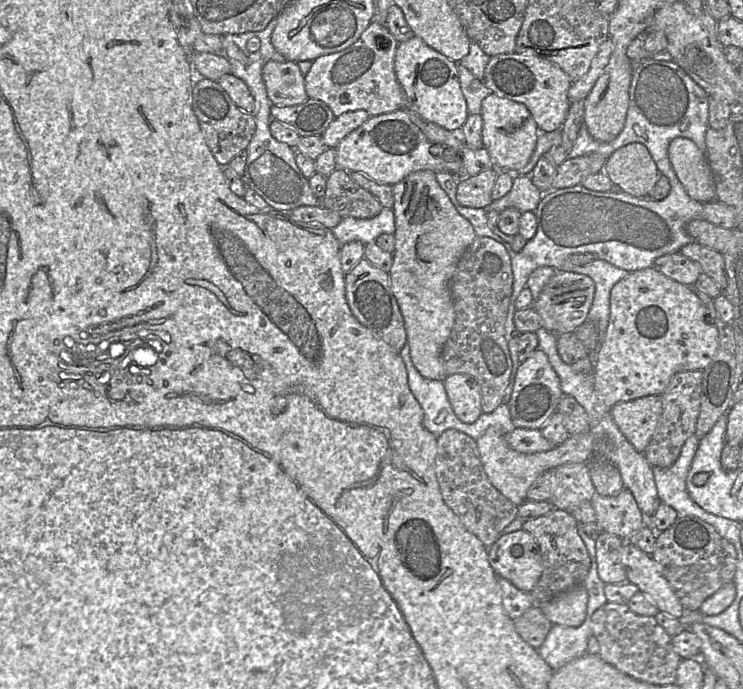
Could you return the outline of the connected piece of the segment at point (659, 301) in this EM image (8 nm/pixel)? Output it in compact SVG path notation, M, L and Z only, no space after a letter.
M654 267L629 272L610 293L609 323L596 352L595 392L608 408L648 395L661 396L676 373L707 368L718 346L717 325L692 287L667 277Z

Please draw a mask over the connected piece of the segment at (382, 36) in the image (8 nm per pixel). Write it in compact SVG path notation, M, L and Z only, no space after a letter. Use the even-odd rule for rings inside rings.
M372 21L350 47L313 61L304 76L308 98L324 102L335 117L356 110L377 116L405 108L406 96L397 81L394 67L398 44L386 25Z

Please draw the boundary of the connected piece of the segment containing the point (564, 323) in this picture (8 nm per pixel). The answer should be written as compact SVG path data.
M556 271L532 304L540 317L540 326L556 335L574 332L586 321L594 292L595 284L589 276L572 271Z

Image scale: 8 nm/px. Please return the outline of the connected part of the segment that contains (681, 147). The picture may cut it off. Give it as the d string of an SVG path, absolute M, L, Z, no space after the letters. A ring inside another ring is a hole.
M677 137L668 147L668 156L675 174L689 196L699 202L716 199L713 173L705 152L689 138Z

